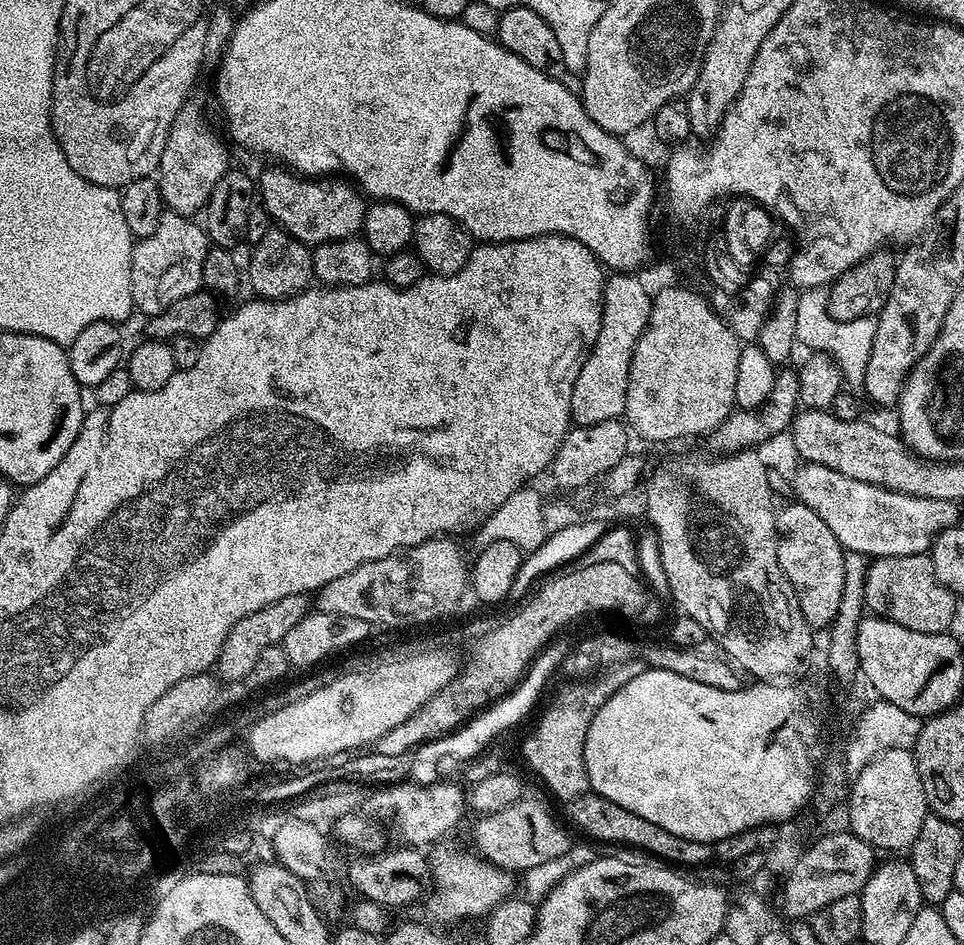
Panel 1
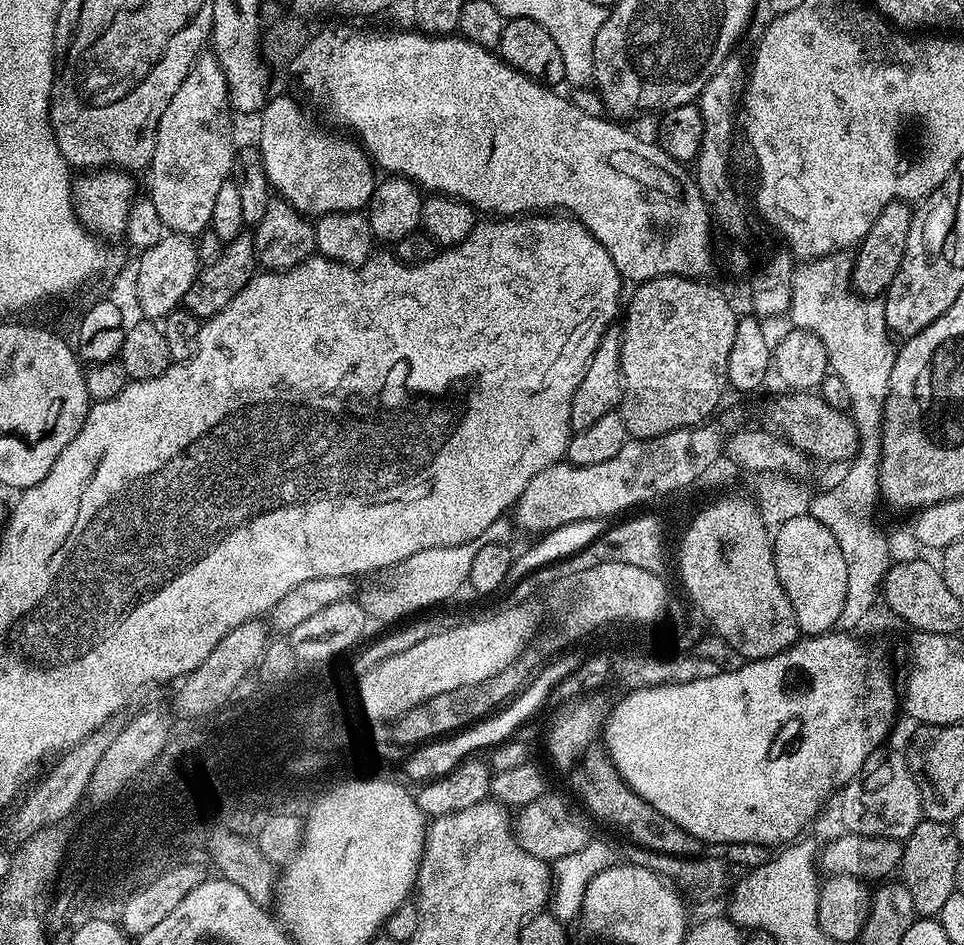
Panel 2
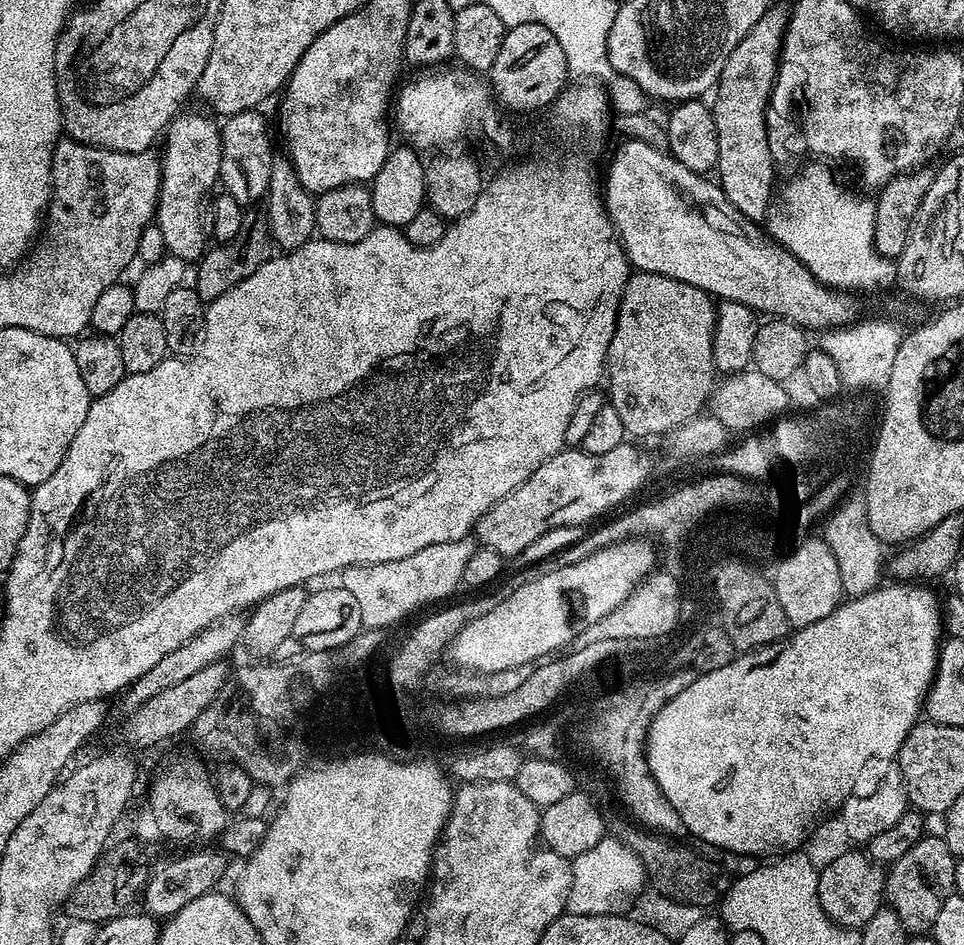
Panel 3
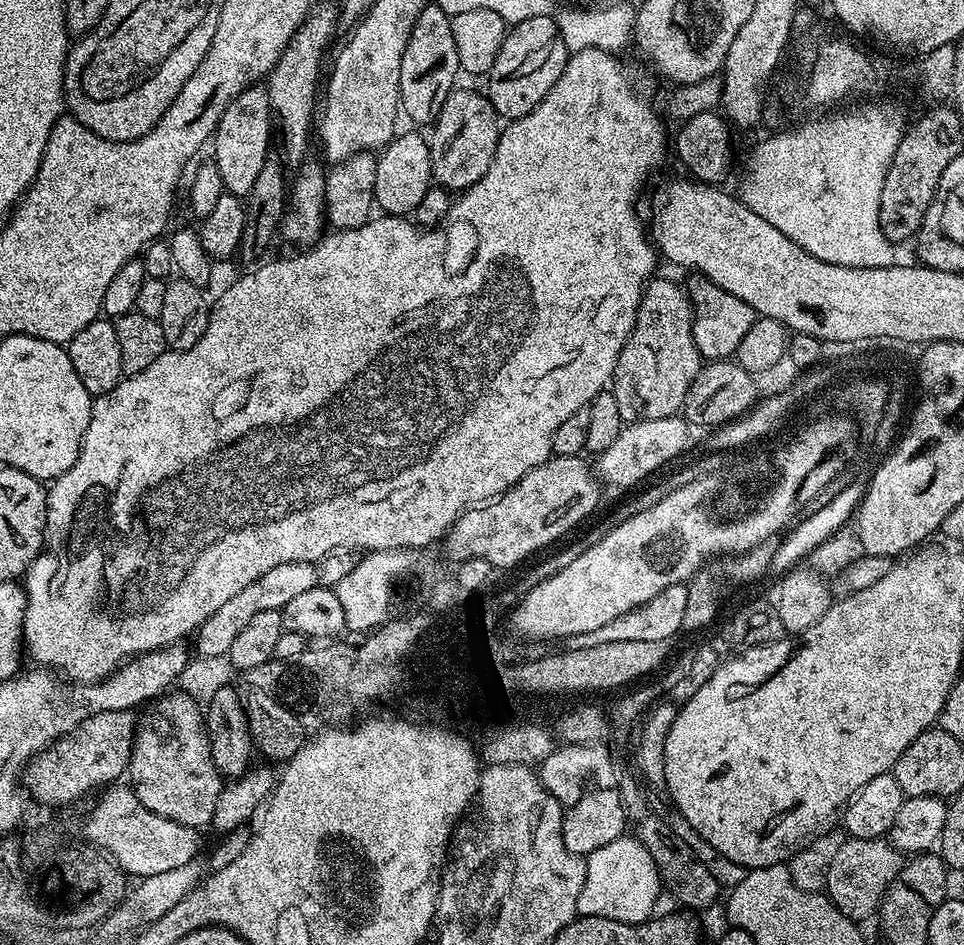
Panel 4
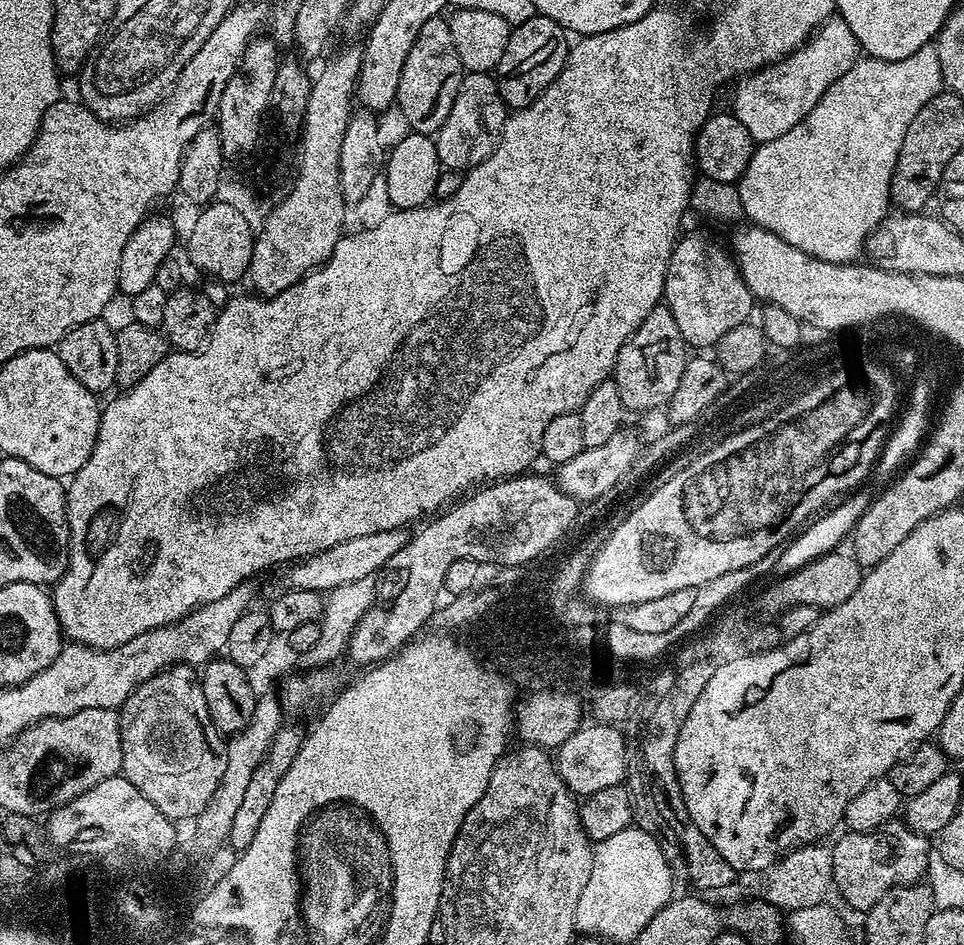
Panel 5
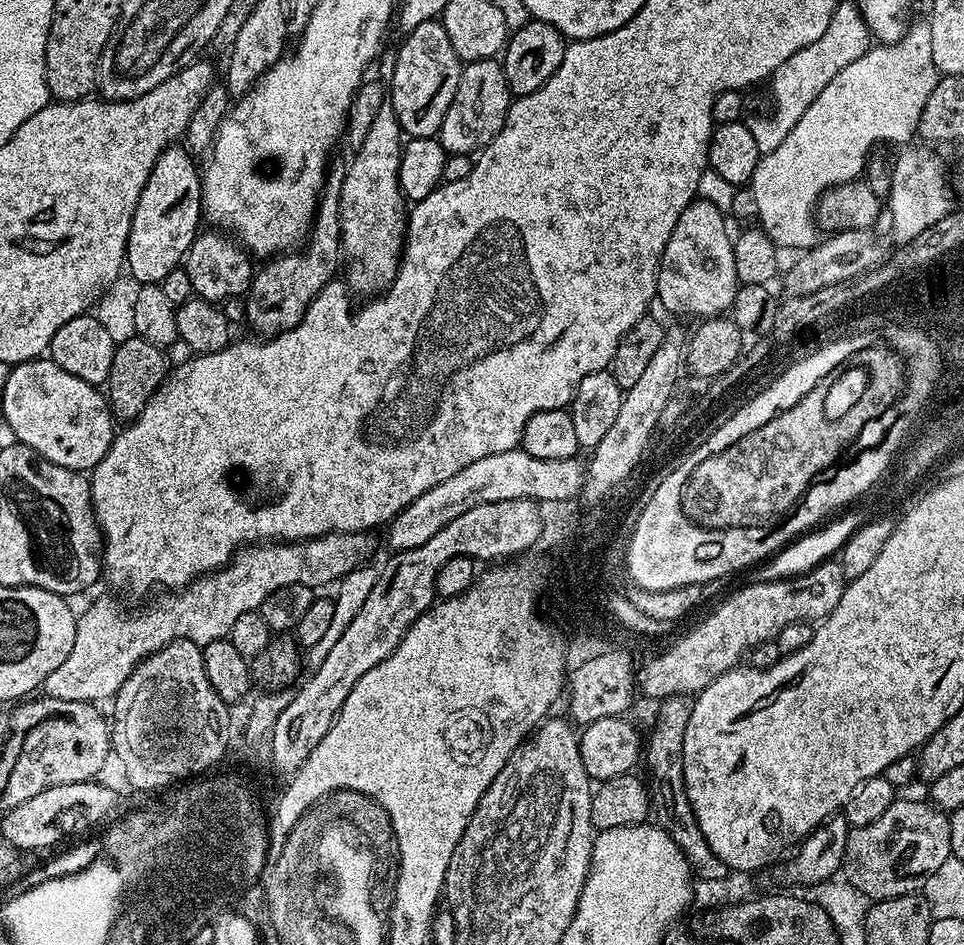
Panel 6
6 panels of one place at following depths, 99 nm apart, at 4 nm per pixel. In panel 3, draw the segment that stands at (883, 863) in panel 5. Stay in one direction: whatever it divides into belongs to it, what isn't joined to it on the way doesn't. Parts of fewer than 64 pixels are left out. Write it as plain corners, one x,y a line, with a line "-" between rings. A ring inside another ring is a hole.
848,851
831,864
819,869
818,902
835,924
845,928
863,929
870,918
885,903
884,881
886,872
871,856
863,851

